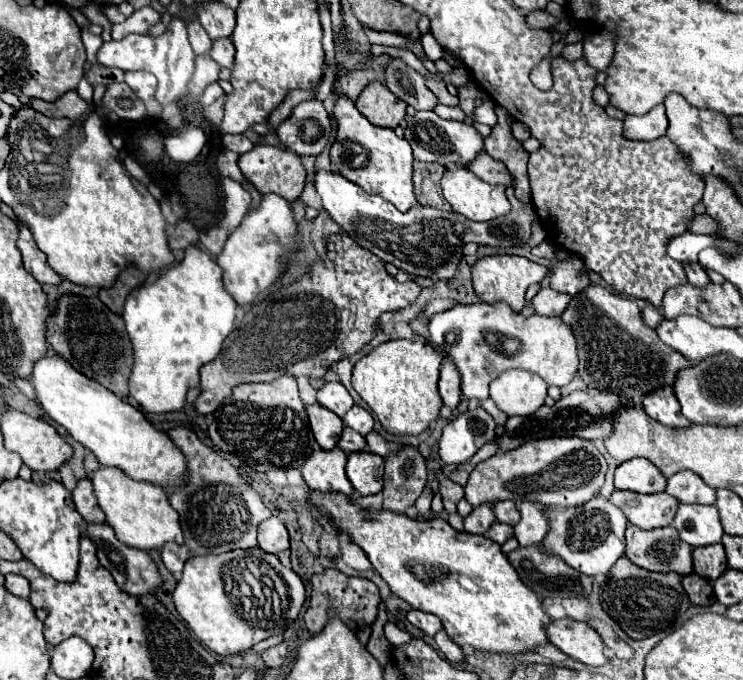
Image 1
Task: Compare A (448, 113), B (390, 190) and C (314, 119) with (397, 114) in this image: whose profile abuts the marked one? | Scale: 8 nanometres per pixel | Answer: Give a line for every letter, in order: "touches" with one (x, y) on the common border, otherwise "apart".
A: apart
B: touches (368, 119)
C: apart

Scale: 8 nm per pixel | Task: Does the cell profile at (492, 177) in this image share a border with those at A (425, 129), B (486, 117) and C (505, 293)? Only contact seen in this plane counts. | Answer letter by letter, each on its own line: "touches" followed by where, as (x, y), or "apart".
A: touches (475, 159)
B: apart
C: apart

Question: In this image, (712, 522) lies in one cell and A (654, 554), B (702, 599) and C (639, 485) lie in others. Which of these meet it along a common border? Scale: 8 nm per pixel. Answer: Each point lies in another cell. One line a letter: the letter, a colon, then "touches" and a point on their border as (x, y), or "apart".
A: touches (680, 536)
B: apart
C: apart

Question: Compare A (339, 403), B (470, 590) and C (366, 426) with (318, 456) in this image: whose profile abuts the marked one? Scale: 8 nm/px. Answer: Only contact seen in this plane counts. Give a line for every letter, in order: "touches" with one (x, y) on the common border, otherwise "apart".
A: apart
B: touches (331, 491)
C: apart

